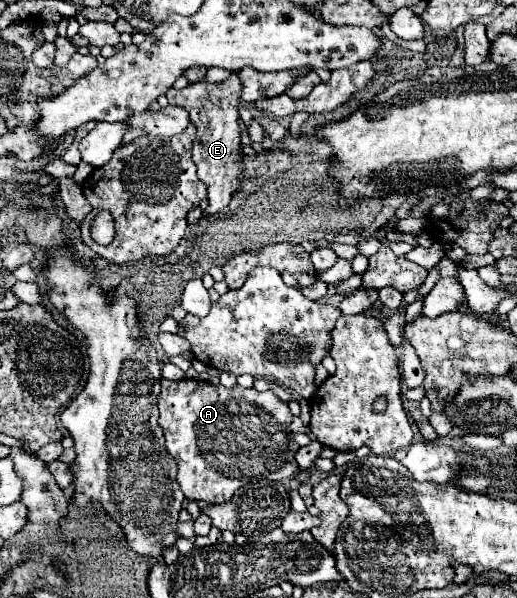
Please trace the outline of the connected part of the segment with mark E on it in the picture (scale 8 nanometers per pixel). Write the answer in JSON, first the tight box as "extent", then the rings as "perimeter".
{"extent":[169,73,243,217],"perimeter":[[[231,73],[227,81],[221,83],[193,83],[185,89],[169,89],[169,105],[177,105],[189,111],[191,123],[197,127],[197,139],[193,143],[193,163],[197,165],[199,179],[209,187],[209,205],[203,217],[221,213],[241,187],[243,173],[243,151],[241,151],[241,125],[239,125],[239,105],[241,105],[241,79],[239,73]]]}

